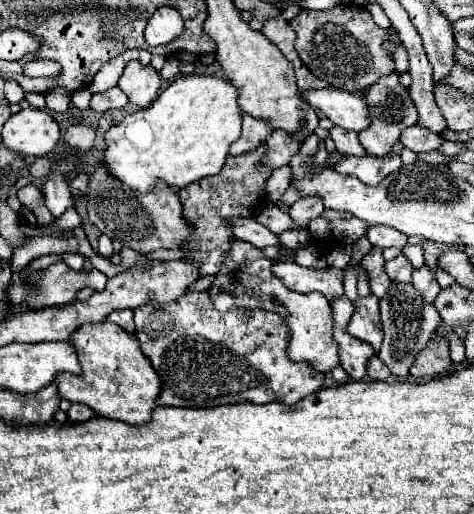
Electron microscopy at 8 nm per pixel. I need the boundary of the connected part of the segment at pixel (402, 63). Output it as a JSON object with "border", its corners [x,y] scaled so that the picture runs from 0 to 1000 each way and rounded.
{"border":[[[829,62],[829,70],[833,70],[838,86],[842,86],[842,93],[838,93],[838,101],[833,101],[833,132],[842,136],[842,144],[850,144],[850,140],[859,140],[859,136],[863,136],[859,101],[854,101],[854,97],[850,97],[850,89],[846,89],[846,82],[842,82],[842,74],[838,74],[838,62]]]}

